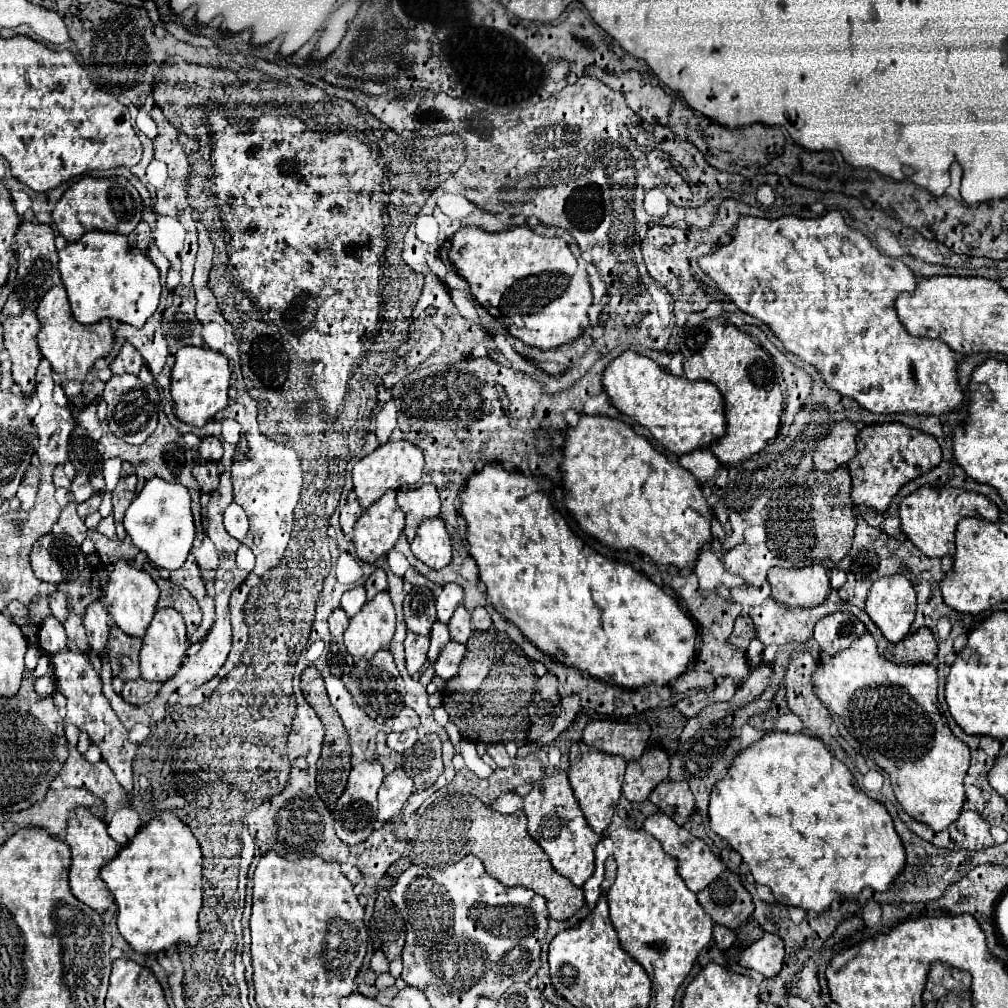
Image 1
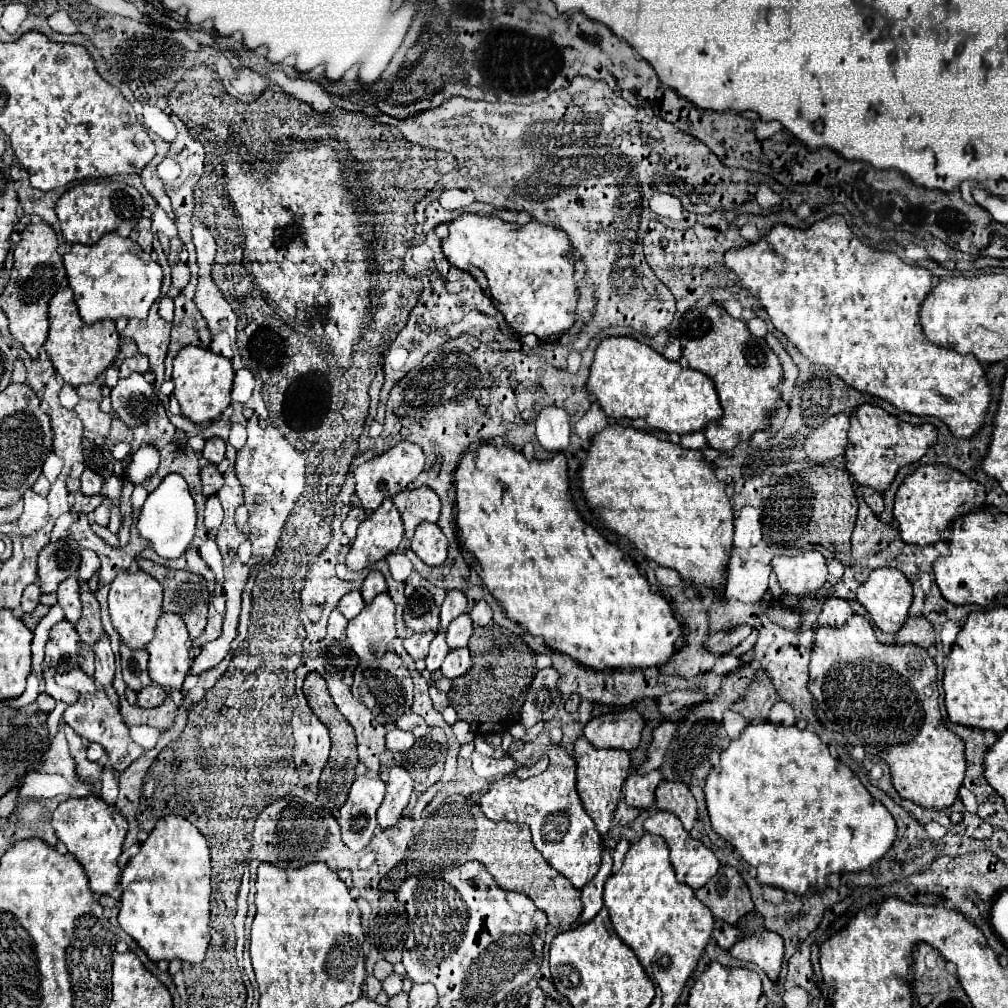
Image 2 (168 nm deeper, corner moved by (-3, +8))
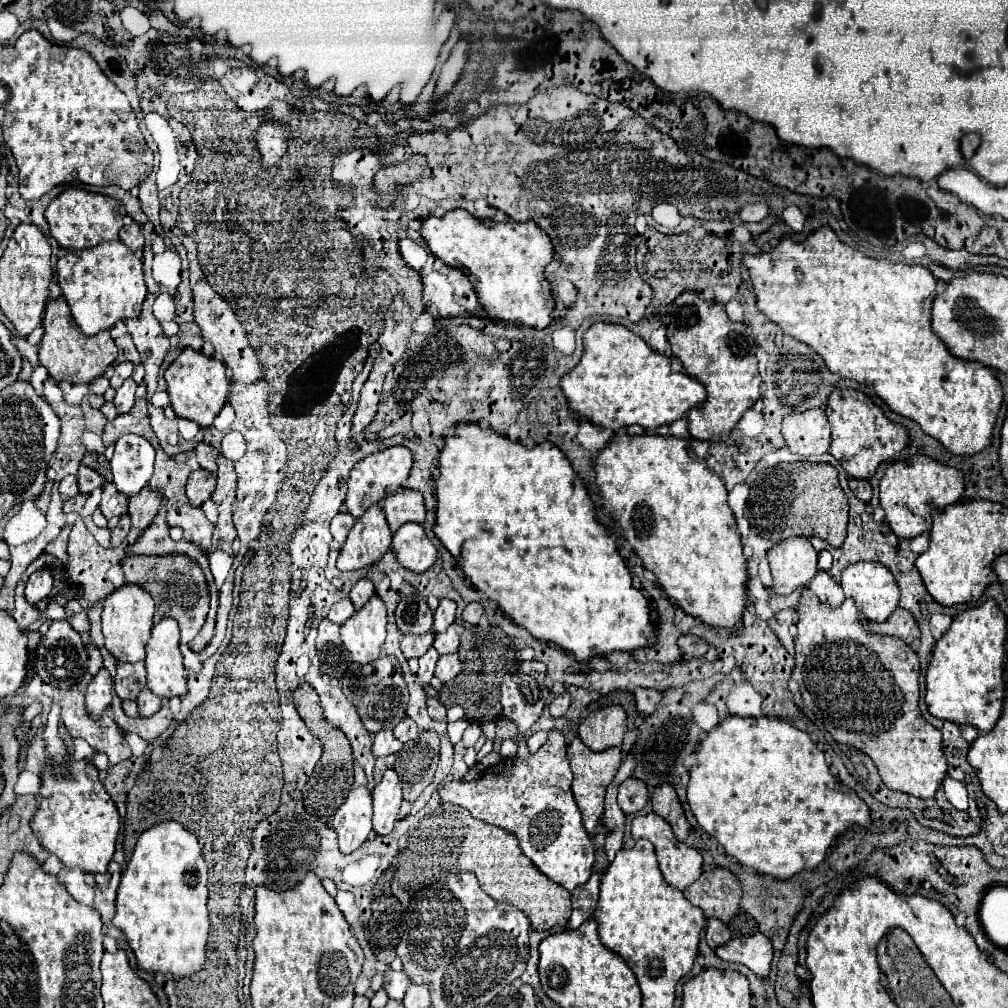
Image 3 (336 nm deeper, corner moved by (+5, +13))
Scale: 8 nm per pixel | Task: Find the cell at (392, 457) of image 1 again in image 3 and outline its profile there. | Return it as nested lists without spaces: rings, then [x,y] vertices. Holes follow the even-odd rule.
[[[389,447],[389,449],[383,449],[379,453],[373,453],[373,455],[367,455],[365,459],[361,459],[349,473],[347,497],[345,497],[347,511],[355,519],[359,519],[367,511],[369,505],[375,505],[383,497],[397,493],[405,485],[405,479],[411,471],[411,463],[413,463],[413,459],[411,459],[411,451],[407,447]]]

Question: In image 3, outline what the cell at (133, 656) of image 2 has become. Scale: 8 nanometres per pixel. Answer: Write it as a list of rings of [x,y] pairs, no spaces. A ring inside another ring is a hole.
[[[145,663],[137,665],[117,665],[117,675],[115,675],[115,691],[121,699],[135,701],[139,691],[145,687]]]

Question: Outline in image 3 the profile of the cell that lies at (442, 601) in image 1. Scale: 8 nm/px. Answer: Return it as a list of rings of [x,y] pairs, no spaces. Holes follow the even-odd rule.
[[[441,599],[439,607],[435,611],[435,633],[443,633],[447,631],[447,627],[455,621],[455,601],[451,599]]]

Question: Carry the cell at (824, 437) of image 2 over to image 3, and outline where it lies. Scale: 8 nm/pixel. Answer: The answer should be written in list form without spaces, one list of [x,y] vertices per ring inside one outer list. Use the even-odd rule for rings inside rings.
[[[823,407],[793,413],[783,419],[783,439],[791,453],[821,455],[829,449],[831,429]]]

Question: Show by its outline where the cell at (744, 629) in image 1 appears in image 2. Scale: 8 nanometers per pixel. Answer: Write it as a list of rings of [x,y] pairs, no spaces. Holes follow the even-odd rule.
[[[749,624],[735,626],[735,628],[729,628],[729,630],[721,630],[721,632],[711,634],[711,638],[707,638],[705,648],[707,648],[709,652],[715,652],[715,654],[727,654],[727,652],[731,652],[741,640],[745,640],[749,634],[751,634],[751,626],[749,626]]]

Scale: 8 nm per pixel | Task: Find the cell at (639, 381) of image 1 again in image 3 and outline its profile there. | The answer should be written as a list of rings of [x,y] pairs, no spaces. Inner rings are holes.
[[[593,323],[583,335],[583,355],[575,369],[561,379],[561,391],[569,403],[569,409],[575,415],[575,421],[591,421],[597,427],[607,427],[619,431],[629,425],[641,425],[645,429],[657,429],[659,425],[673,423],[677,417],[683,417],[691,407],[705,401],[705,387],[687,373],[673,373],[671,359],[653,351],[641,337],[631,333],[627,327],[617,323]]]

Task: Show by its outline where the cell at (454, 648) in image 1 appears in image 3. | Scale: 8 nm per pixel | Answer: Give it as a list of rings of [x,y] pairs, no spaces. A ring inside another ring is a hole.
[[[455,653],[453,655],[445,655],[445,657],[439,657],[437,667],[435,667],[435,677],[441,683],[449,683],[459,673],[461,673],[461,661],[459,661],[459,657]]]

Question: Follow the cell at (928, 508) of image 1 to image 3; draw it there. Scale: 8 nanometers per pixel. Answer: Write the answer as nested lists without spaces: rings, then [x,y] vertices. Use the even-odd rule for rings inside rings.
[[[915,455],[915,457],[909,457],[905,461],[891,463],[881,479],[881,485],[879,485],[879,501],[881,501],[881,507],[885,511],[885,521],[889,523],[891,531],[901,539],[913,539],[913,537],[929,531],[931,529],[931,507],[953,505],[959,501],[961,493],[963,493],[961,471],[947,467],[947,465],[941,465],[939,461],[931,459],[929,455]]]

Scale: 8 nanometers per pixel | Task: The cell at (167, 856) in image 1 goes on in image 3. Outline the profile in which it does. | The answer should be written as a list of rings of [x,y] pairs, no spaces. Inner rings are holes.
[[[167,821],[155,825],[141,833],[137,839],[131,861],[127,863],[119,893],[117,893],[117,913],[113,925],[119,927],[137,959],[137,967],[149,973],[163,973],[173,977],[191,977],[205,965],[205,947],[209,939],[209,911],[207,911],[207,865],[201,855],[197,837],[177,825],[177,821]]]

